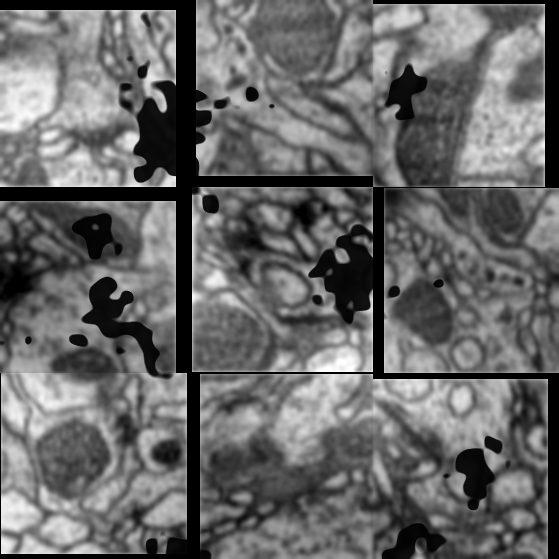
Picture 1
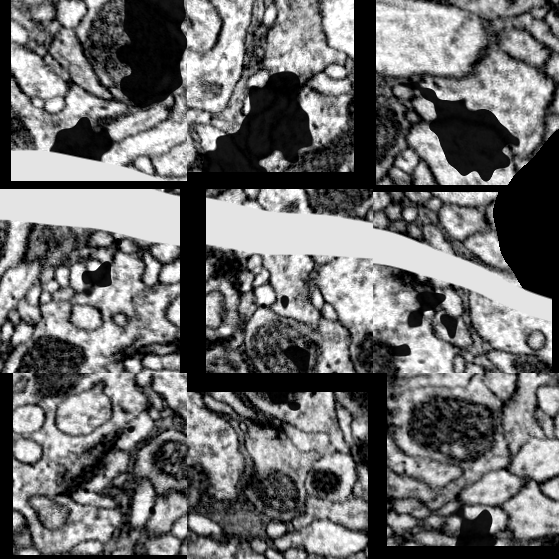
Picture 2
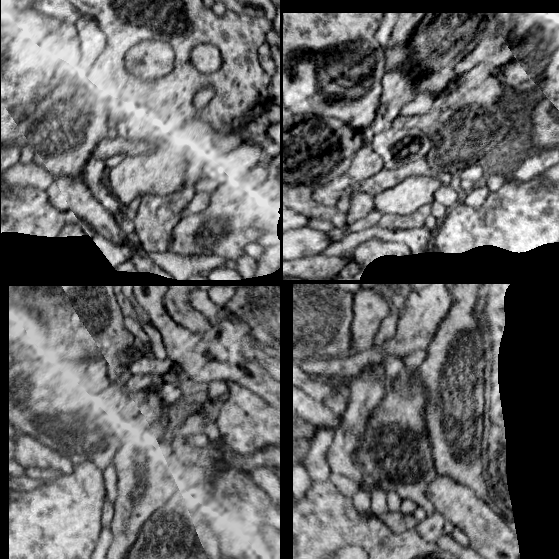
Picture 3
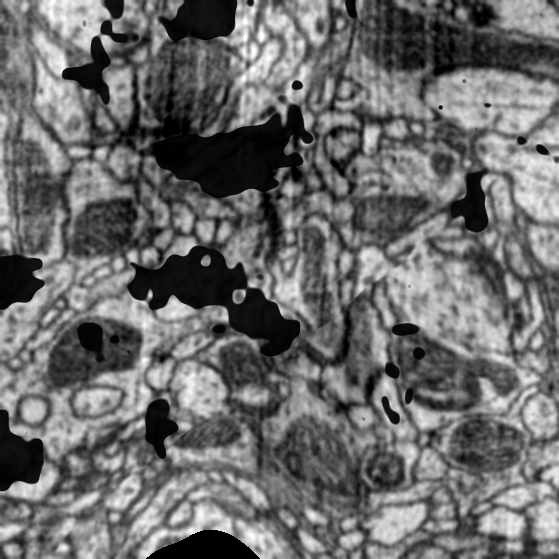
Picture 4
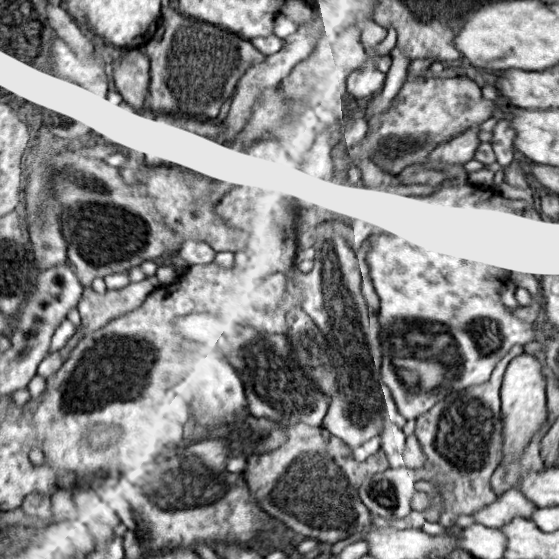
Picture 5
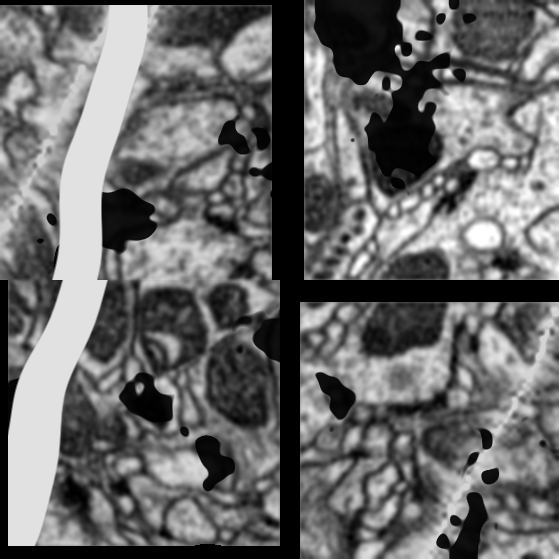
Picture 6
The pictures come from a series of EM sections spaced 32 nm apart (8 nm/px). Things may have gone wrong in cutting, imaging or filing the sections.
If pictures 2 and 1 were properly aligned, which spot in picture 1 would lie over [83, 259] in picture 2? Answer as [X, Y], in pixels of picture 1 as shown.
[362, 216]

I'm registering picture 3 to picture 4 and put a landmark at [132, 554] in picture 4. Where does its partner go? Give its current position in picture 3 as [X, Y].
[123, 251]

